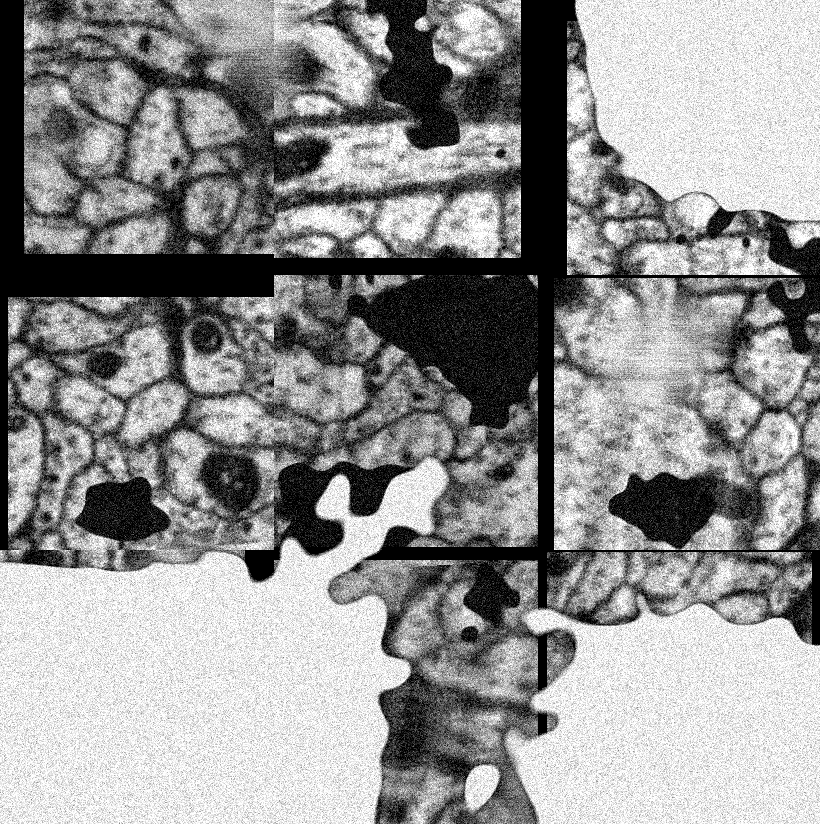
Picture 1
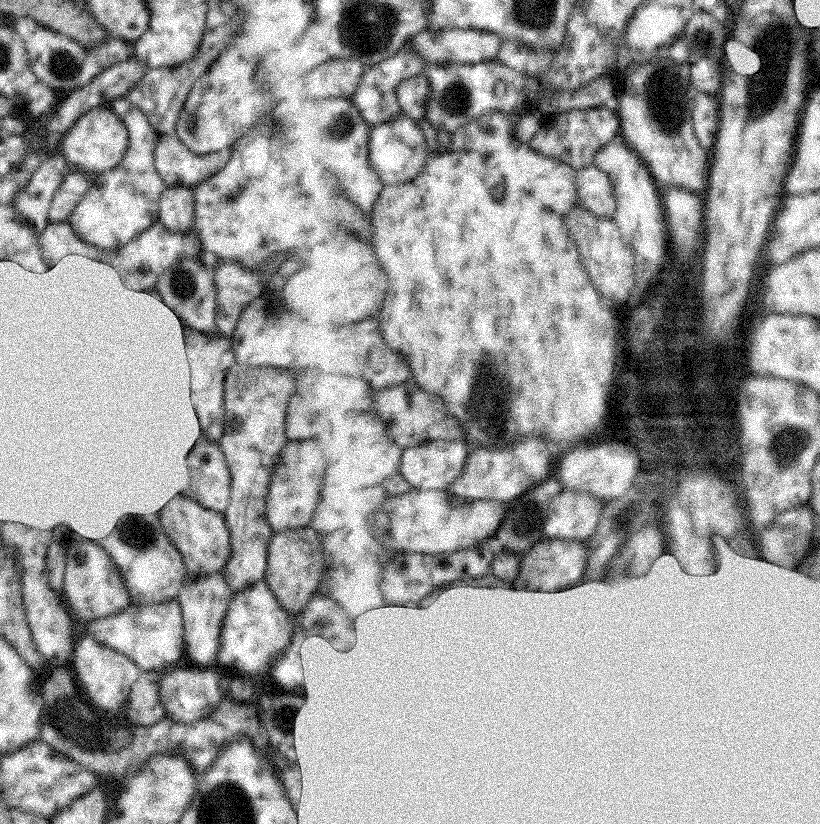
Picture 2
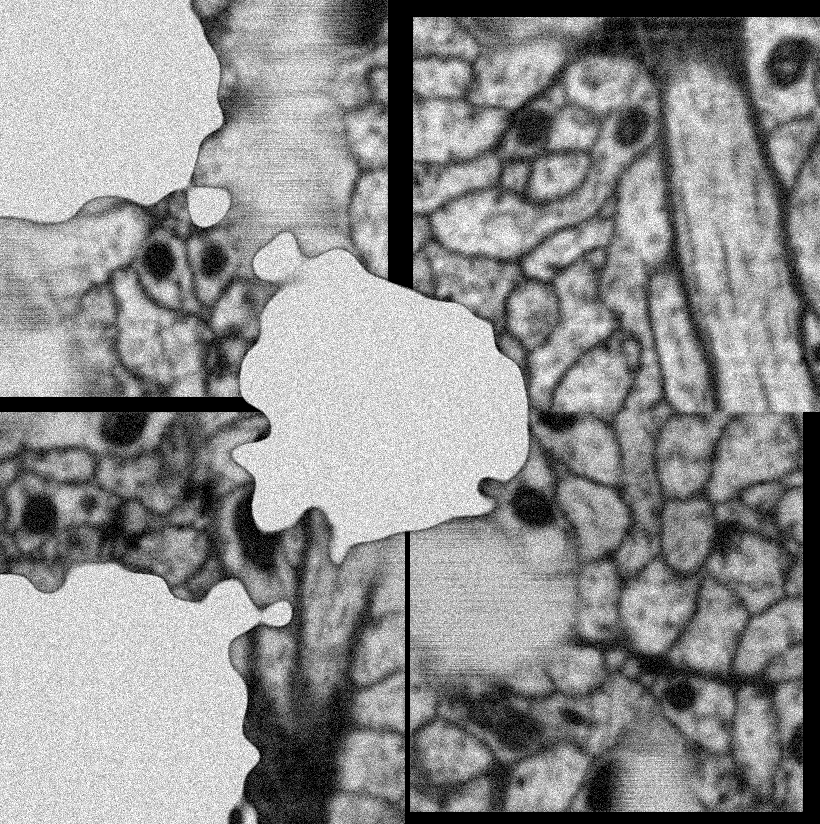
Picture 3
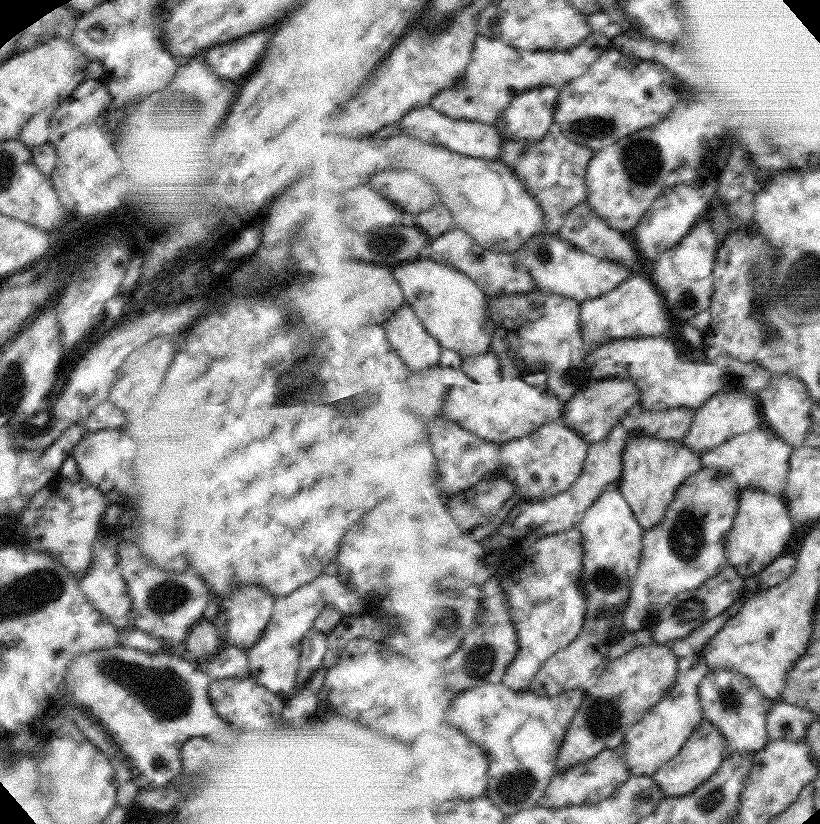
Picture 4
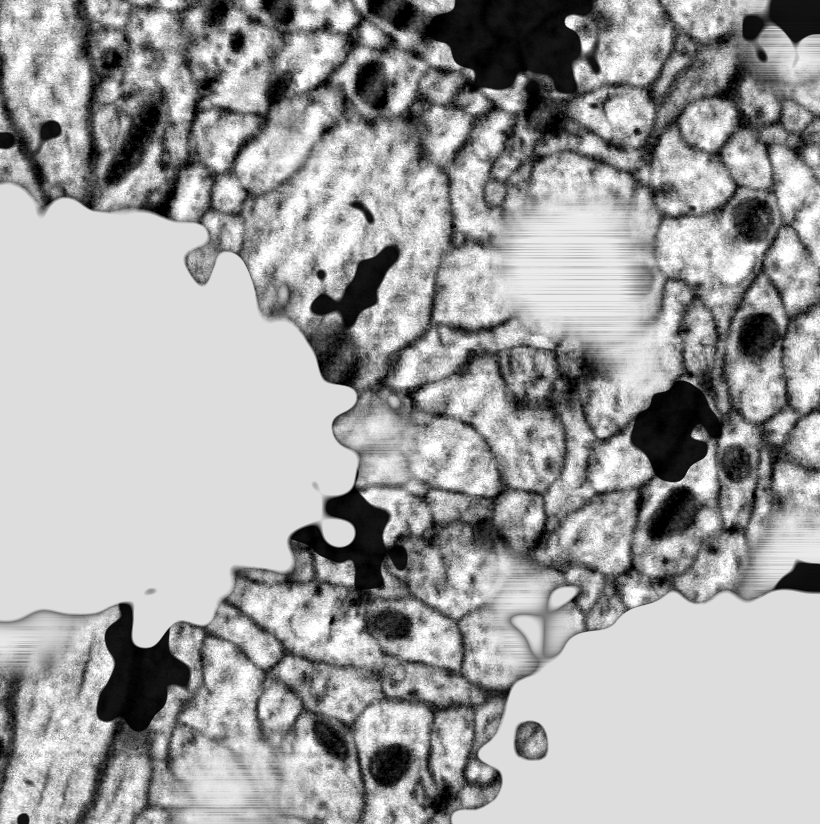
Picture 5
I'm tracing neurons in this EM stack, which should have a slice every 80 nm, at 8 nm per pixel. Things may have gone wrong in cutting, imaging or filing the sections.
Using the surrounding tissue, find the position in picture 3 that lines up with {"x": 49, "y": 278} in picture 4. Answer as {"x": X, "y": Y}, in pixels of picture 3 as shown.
{"x": 326, "y": 663}

